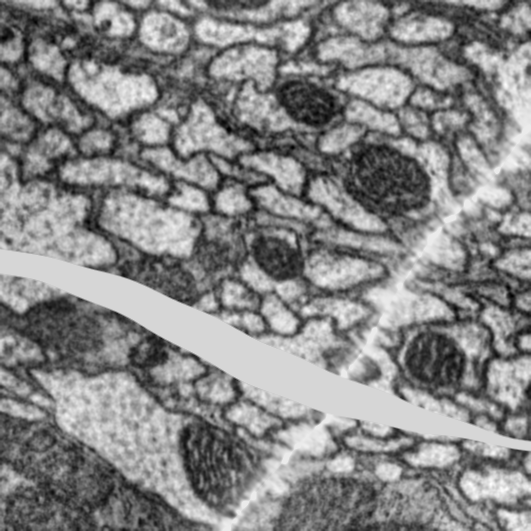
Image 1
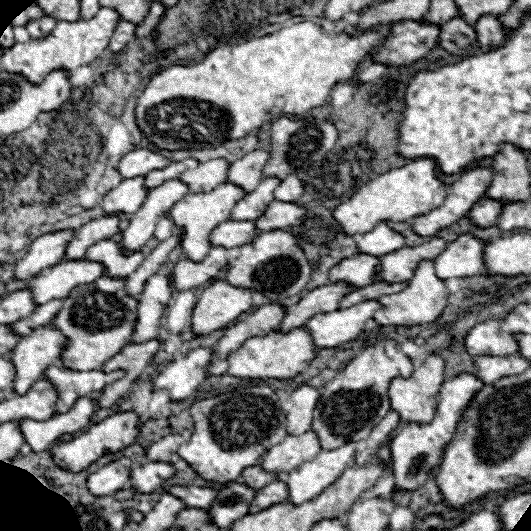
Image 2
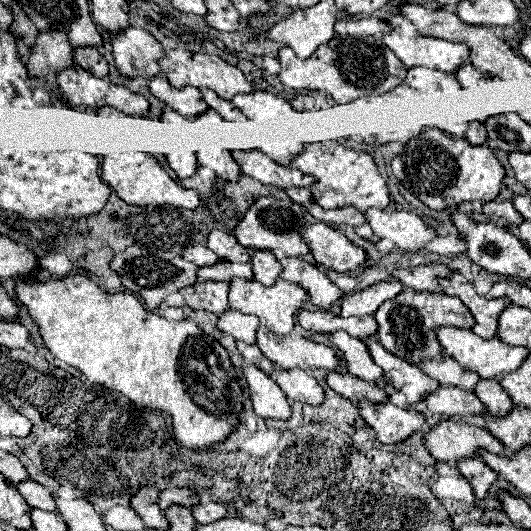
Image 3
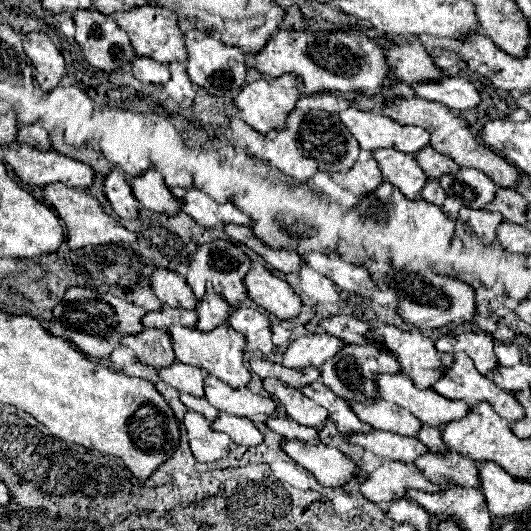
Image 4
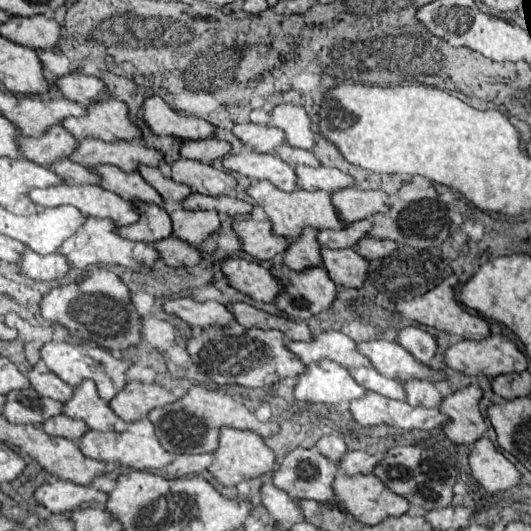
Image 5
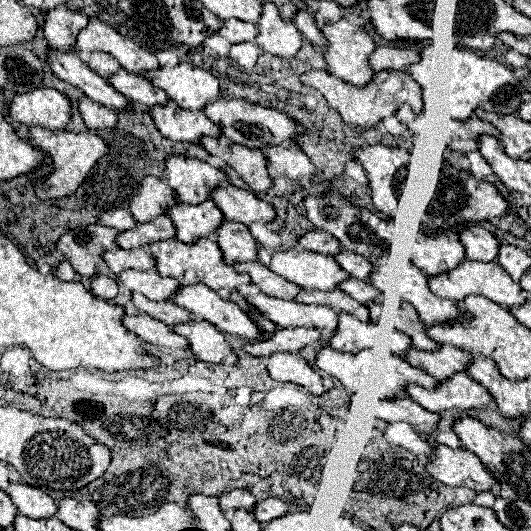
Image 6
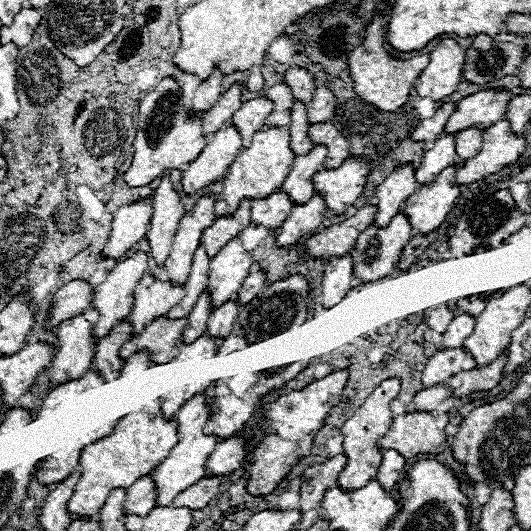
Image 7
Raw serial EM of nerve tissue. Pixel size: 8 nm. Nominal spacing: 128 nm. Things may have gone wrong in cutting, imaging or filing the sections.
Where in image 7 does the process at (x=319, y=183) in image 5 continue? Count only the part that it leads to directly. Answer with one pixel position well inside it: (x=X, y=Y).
(x=247, y=120)

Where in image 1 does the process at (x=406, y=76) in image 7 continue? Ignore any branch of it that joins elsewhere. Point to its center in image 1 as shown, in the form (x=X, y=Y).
(x=148, y=225)

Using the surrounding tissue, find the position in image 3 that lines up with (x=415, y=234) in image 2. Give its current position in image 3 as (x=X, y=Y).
(x=166, y=117)

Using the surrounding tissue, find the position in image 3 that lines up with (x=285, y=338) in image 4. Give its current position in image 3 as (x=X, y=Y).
(x=330, y=282)

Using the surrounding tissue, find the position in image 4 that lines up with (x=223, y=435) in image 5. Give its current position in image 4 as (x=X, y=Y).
(x=298, y=129)

